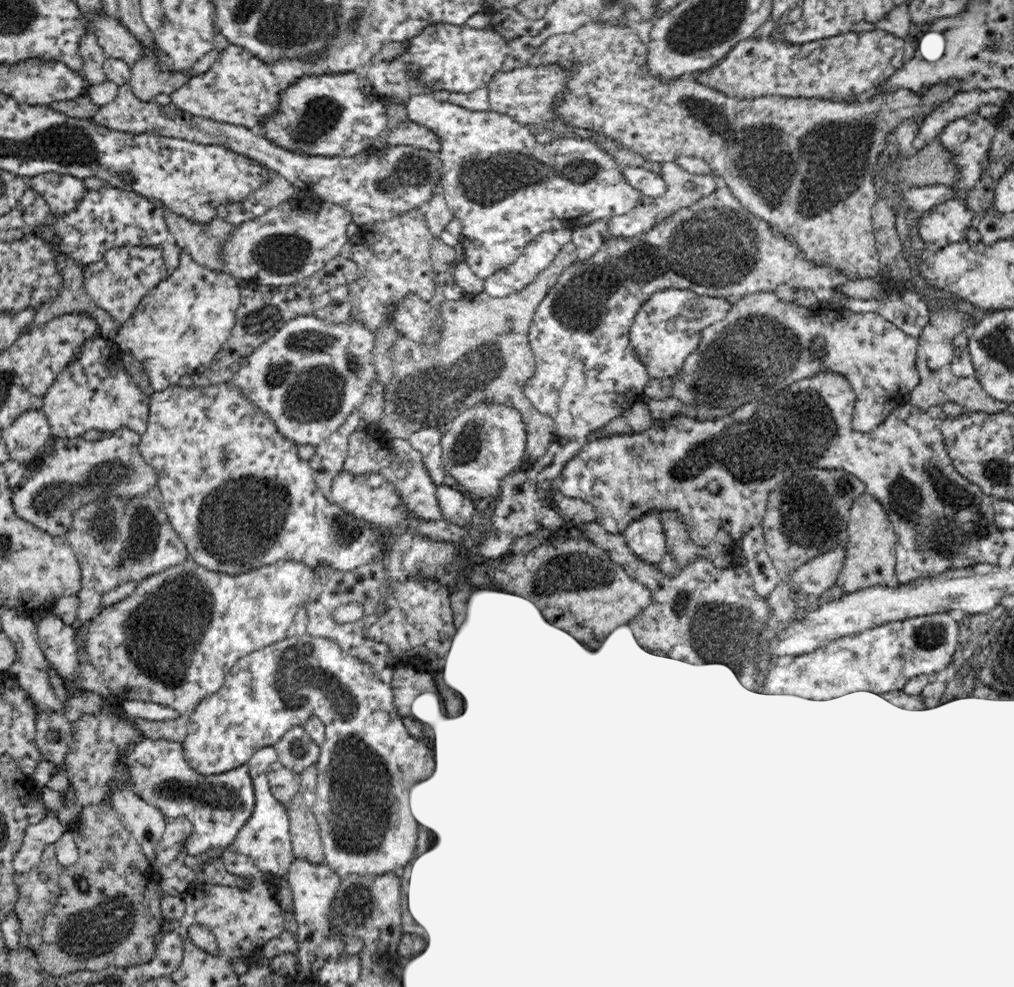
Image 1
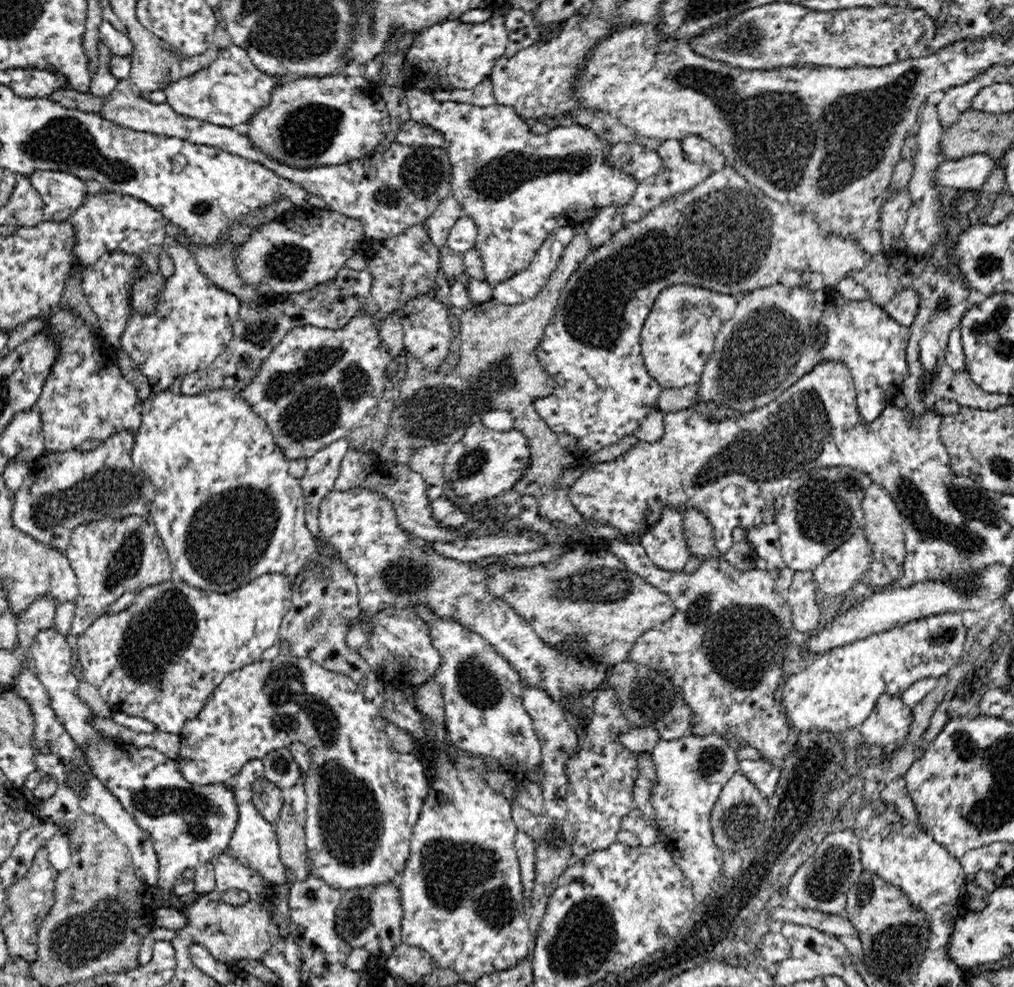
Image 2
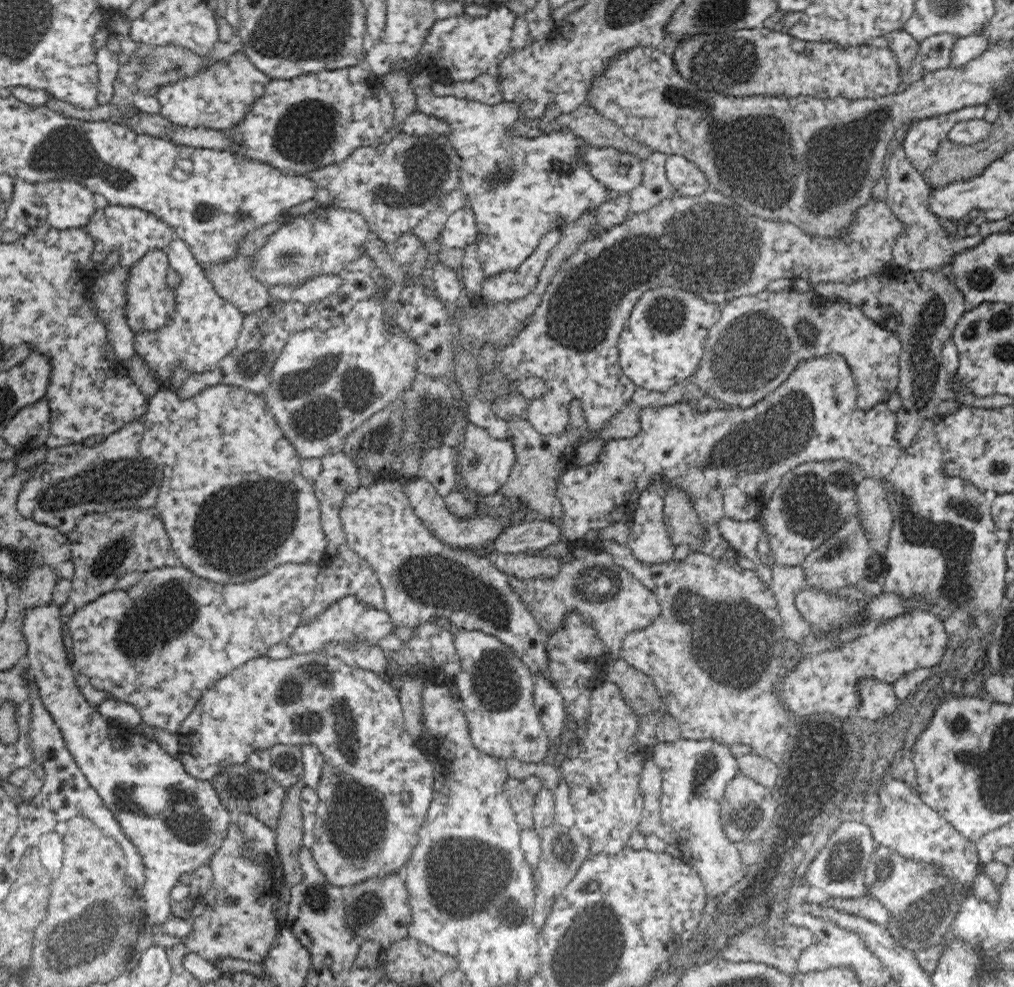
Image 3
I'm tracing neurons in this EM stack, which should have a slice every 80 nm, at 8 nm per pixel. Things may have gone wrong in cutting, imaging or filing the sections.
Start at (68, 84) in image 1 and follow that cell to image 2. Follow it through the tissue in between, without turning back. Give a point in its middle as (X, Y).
(32, 83)

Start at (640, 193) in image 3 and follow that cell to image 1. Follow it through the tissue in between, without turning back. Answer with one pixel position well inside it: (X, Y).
(682, 190)

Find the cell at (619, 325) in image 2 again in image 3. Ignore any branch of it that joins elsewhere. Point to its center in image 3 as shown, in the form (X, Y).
(703, 244)

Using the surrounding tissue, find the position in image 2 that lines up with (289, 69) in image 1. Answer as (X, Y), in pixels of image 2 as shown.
(289, 74)

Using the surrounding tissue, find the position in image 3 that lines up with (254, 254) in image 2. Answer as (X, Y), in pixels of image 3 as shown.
(257, 257)

